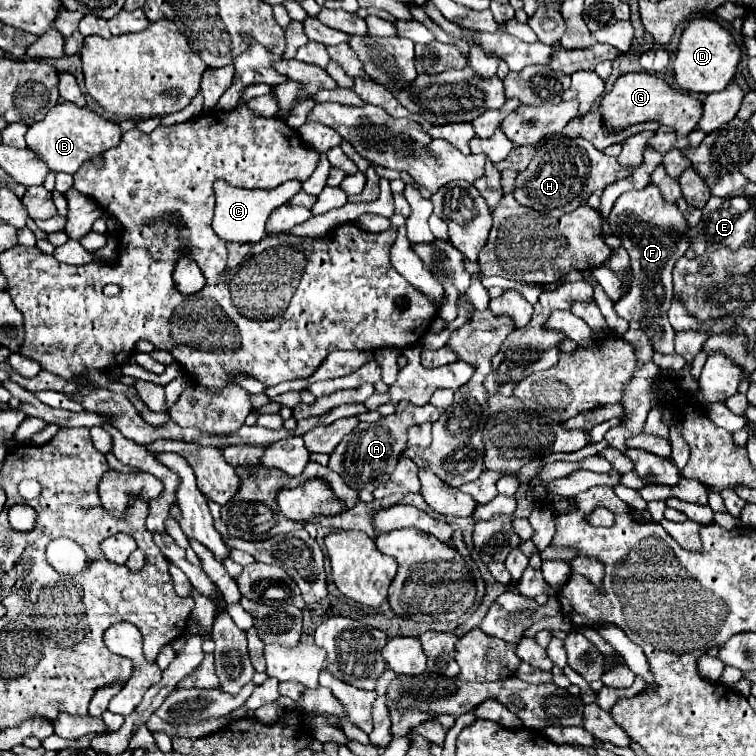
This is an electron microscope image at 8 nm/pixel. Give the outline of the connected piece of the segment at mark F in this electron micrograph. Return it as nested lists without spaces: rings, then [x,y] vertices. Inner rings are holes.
[[[648,184],[644,190],[624,192],[616,200],[608,222],[612,234],[622,240],[622,248],[626,248],[626,252],[630,254],[632,270],[628,292],[614,304],[614,310],[624,320],[636,320],[642,330],[652,332],[654,340],[650,340],[650,344],[656,352],[674,354],[674,330],[666,314],[672,300],[672,268],[676,260],[682,258],[690,248],[684,238],[688,230],[686,218],[676,204],[666,204],[658,188]]]

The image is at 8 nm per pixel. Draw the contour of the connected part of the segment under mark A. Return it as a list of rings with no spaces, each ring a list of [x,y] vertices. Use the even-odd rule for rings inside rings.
[[[398,402],[396,404],[396,412],[382,418],[380,422],[372,424],[372,426],[366,426],[366,430],[362,432],[362,428],[358,426],[356,430],[352,430],[350,434],[346,434],[342,438],[342,442],[334,448],[334,452],[330,454],[330,468],[334,472],[338,472],[346,484],[350,484],[350,488],[354,490],[368,490],[368,492],[374,492],[376,486],[384,484],[398,458],[400,458],[400,452],[404,450],[404,440],[406,440],[406,428],[414,426],[414,424],[424,424],[424,422],[436,422],[442,414],[442,408],[436,408],[432,404],[424,404],[424,406],[414,406],[414,404],[408,404],[408,402]]]

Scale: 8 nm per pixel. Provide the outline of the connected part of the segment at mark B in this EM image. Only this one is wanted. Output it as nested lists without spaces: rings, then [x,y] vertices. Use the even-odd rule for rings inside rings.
[[[70,102],[56,104],[42,122],[32,124],[26,132],[28,148],[54,172],[74,174],[92,156],[104,154],[108,148],[120,144],[120,126],[98,116],[90,108],[80,108]]]

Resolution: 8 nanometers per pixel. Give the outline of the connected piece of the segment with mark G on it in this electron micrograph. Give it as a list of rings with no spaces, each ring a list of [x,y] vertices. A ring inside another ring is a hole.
[[[632,72],[624,74],[614,82],[612,92],[602,98],[600,104],[602,124],[608,132],[620,132],[634,124],[642,122],[658,122],[660,126],[670,126],[676,130],[678,138],[686,138],[698,124],[702,116],[702,102],[692,98],[686,92],[670,88],[664,80],[646,74],[646,72]]]

